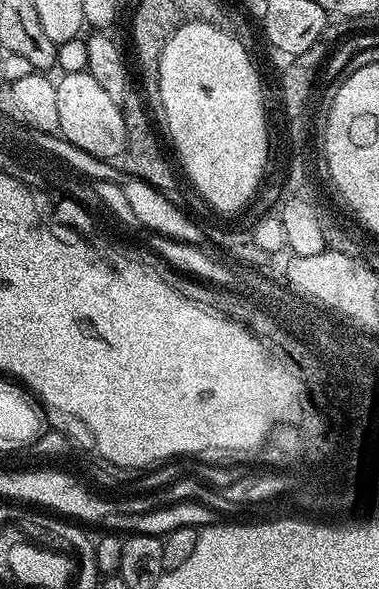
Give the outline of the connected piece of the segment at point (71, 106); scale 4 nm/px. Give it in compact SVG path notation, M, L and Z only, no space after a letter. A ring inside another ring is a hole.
M87 71L61 74L59 78L56 83L59 134L93 160L115 160L124 152L124 143L127 141L121 104L112 99L110 93L106 93L106 89L102 89L102 85L98 85L98 81L94 81Z

